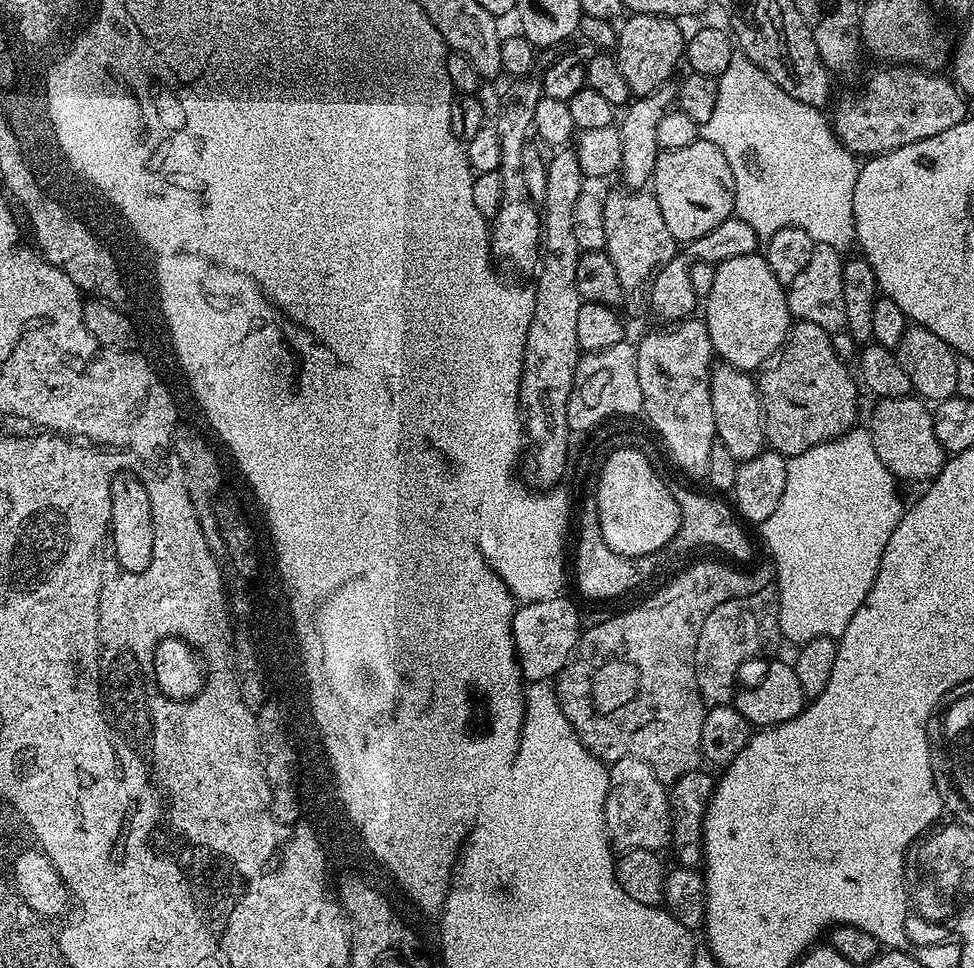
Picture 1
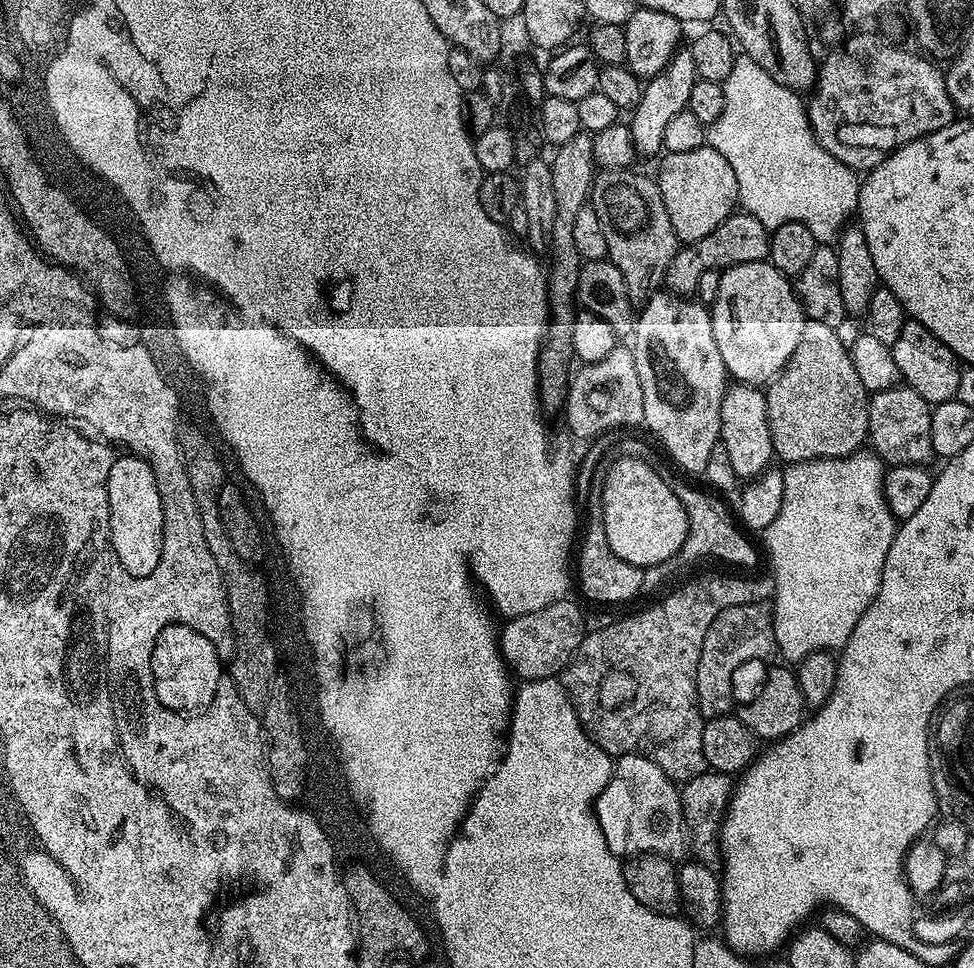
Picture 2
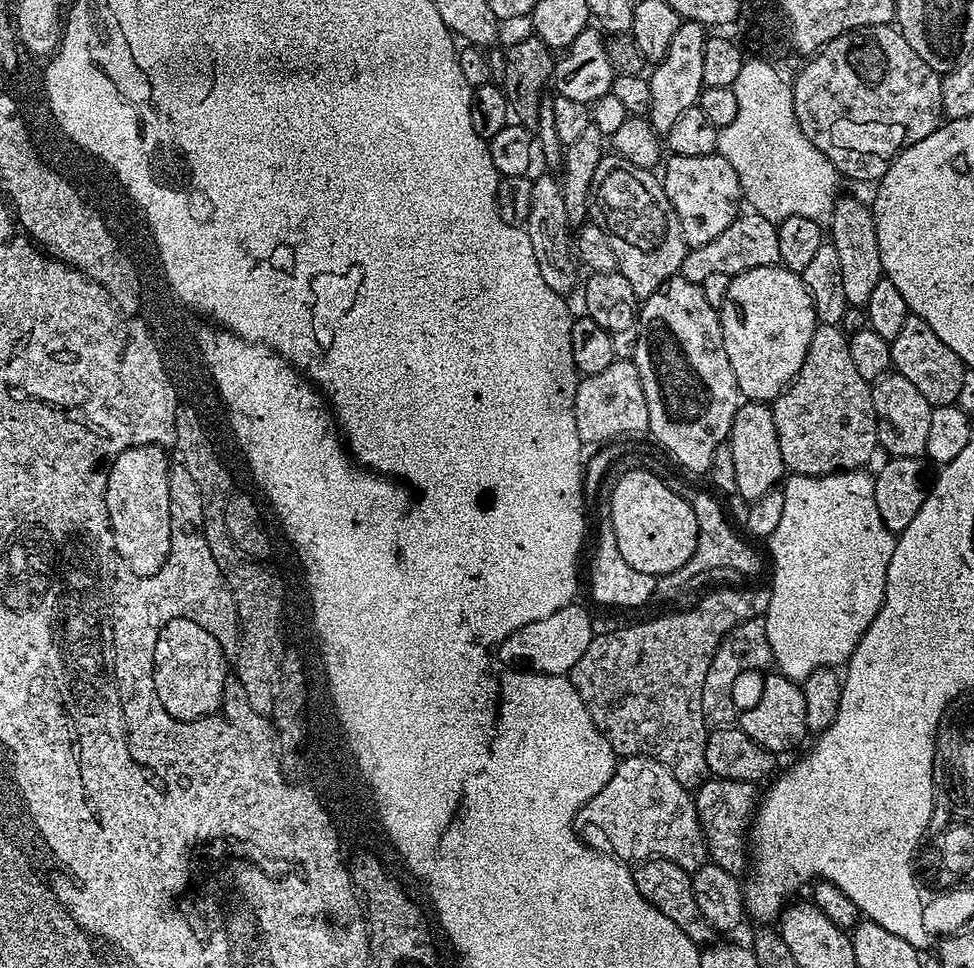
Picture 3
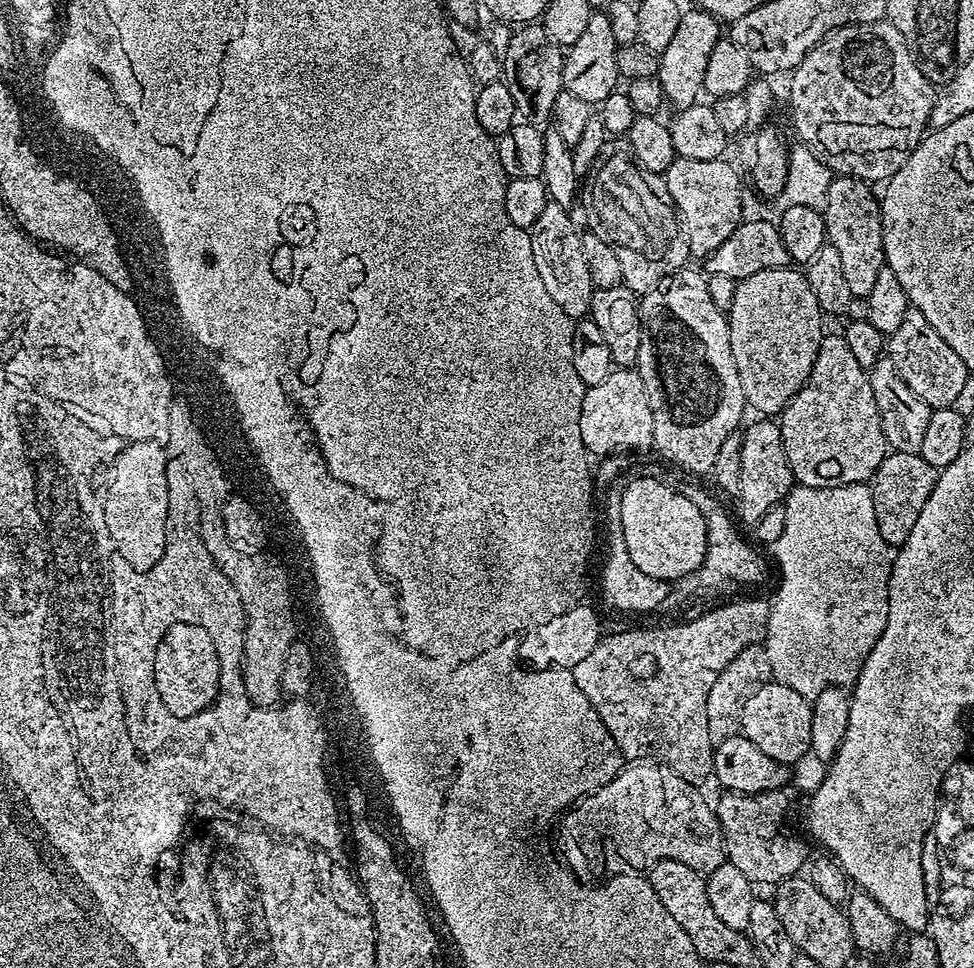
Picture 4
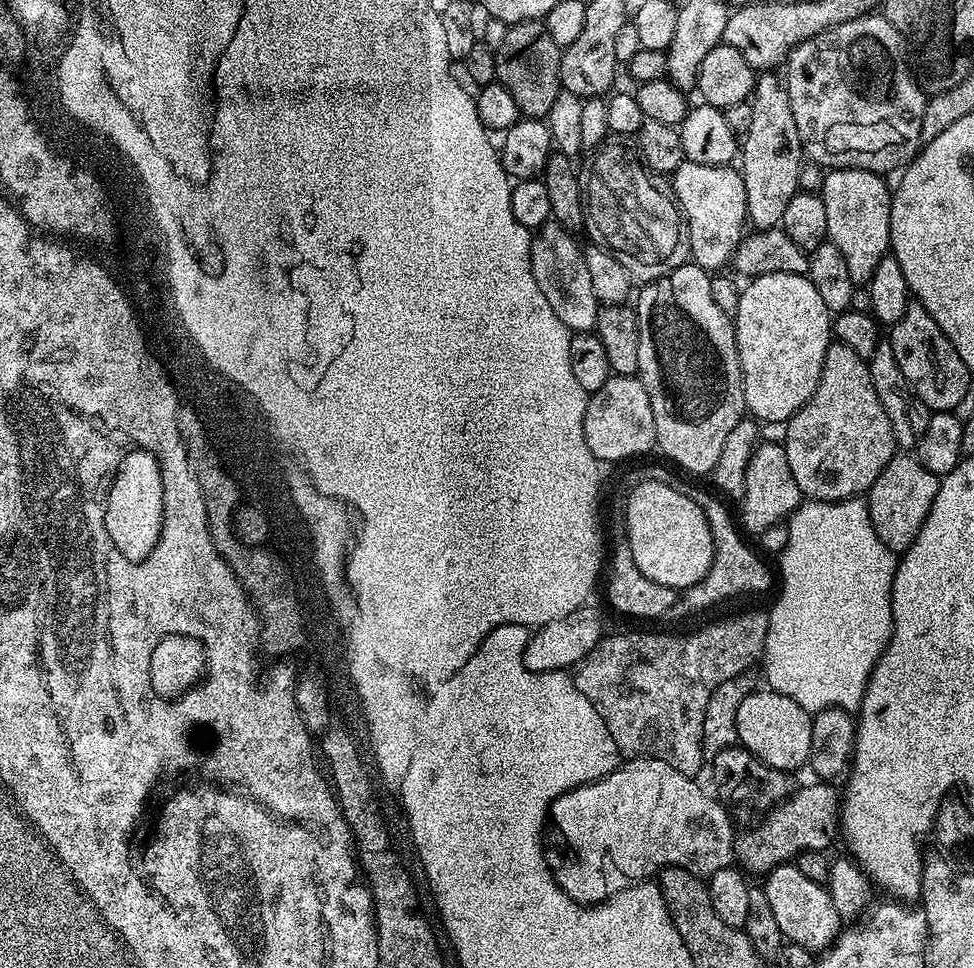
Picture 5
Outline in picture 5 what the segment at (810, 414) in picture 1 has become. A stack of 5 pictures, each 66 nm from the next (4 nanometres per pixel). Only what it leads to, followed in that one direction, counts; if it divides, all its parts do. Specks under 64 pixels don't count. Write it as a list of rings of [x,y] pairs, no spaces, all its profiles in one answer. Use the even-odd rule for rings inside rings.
[[[833,342],[828,345],[826,358],[822,366],[822,374],[818,378],[818,386],[814,390],[814,394],[786,421],[784,430],[782,443],[786,450],[786,462],[790,462],[790,470],[794,474],[794,482],[798,482],[798,490],[800,491],[801,497],[807,498],[808,500],[846,500],[867,493],[872,483],[882,474],[883,468],[890,463],[898,452],[898,445],[894,438],[894,430],[890,426],[890,418],[886,418],[886,410],[882,406],[882,402],[874,390],[874,382],[870,378],[868,361],[858,358],[858,354],[854,354],[854,350],[850,350],[850,346],[839,342]]]

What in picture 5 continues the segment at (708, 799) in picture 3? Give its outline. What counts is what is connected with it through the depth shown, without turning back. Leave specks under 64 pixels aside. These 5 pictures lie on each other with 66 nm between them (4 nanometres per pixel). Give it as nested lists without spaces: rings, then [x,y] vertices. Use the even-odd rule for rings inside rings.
[[[812,782],[805,788],[797,787],[787,800],[781,800],[774,808],[763,813],[764,821],[748,828],[745,832],[737,831],[734,836],[736,846],[735,863],[745,873],[773,872],[780,864],[795,861],[801,852],[824,852],[832,839],[837,839],[842,803],[838,792],[828,782]]]

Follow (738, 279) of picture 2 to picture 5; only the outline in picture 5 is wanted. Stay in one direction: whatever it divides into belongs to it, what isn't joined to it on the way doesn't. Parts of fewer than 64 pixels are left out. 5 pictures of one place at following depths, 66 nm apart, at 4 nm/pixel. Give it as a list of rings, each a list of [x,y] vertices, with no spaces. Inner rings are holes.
[[[775,272],[751,277],[740,288],[734,323],[740,369],[744,375],[744,406],[749,417],[783,425],[809,400],[818,386],[828,345],[834,340],[834,316],[807,275]]]

